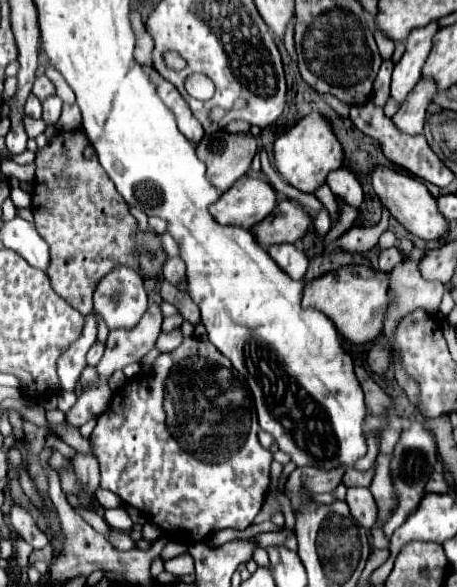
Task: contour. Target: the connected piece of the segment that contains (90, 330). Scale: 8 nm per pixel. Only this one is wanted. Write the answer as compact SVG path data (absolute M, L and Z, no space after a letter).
M92 312L86 316L82 336L66 350L66 354L62 354L58 362L58 376L60 376L62 390L74 392L80 372L86 368L86 352L94 342L96 342L96 314Z

